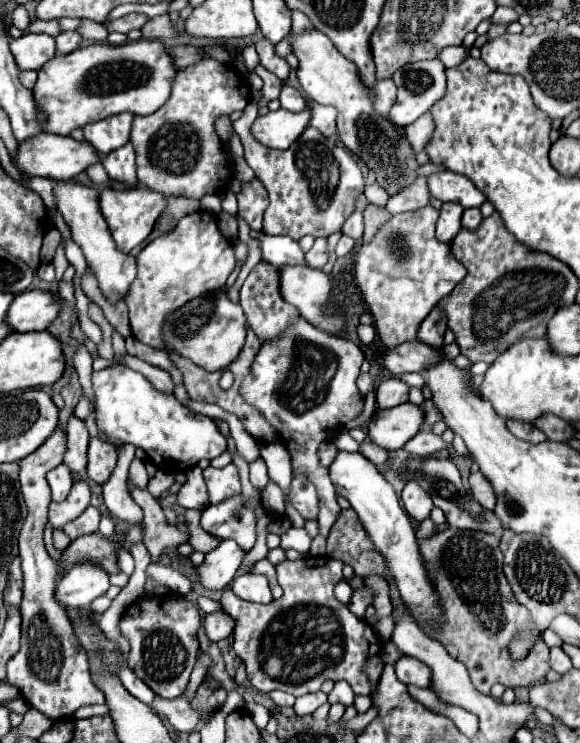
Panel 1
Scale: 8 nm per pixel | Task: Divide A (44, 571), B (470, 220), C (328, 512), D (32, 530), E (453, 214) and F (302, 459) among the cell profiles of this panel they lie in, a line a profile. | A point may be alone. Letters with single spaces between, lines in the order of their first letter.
A D
B
C F
E

